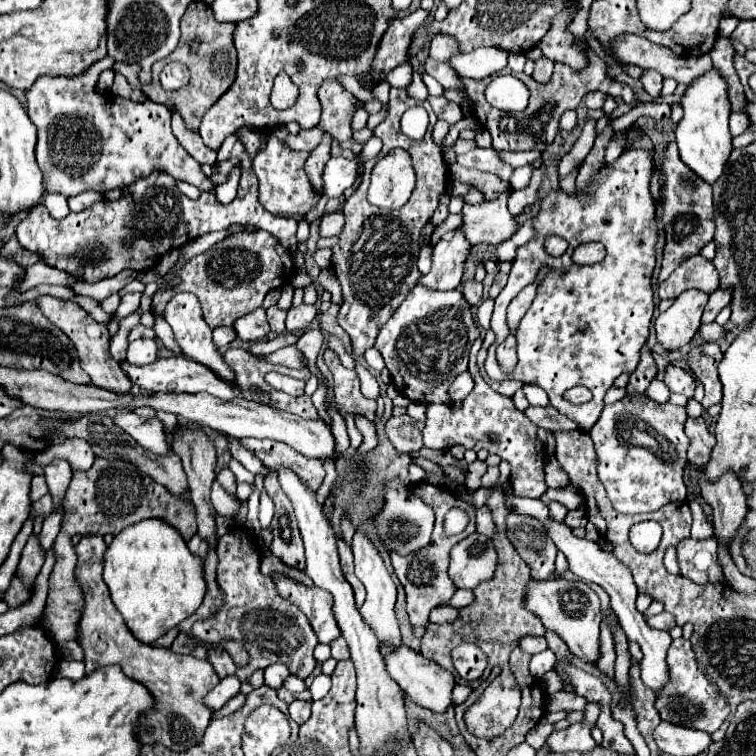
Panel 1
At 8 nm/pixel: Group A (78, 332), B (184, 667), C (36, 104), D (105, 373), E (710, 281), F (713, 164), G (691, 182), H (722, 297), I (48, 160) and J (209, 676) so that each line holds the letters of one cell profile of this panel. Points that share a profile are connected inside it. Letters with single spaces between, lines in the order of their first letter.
A D
B J
C I
E
F
G
H

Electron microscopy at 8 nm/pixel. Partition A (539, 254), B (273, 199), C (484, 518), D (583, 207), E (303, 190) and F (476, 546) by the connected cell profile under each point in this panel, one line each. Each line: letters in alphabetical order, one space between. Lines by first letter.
A D
B E
C
F

